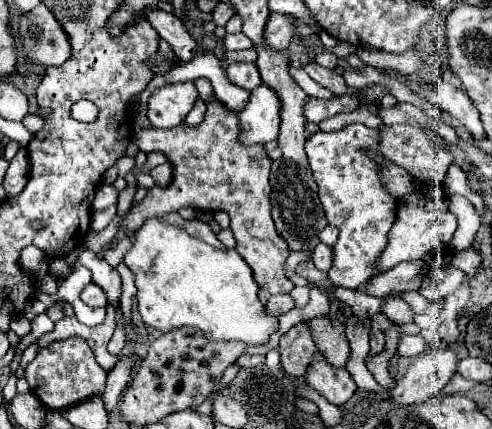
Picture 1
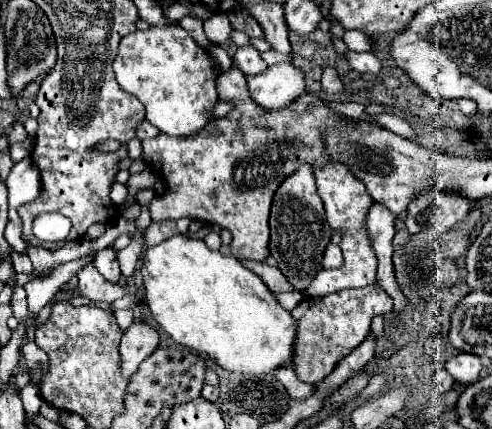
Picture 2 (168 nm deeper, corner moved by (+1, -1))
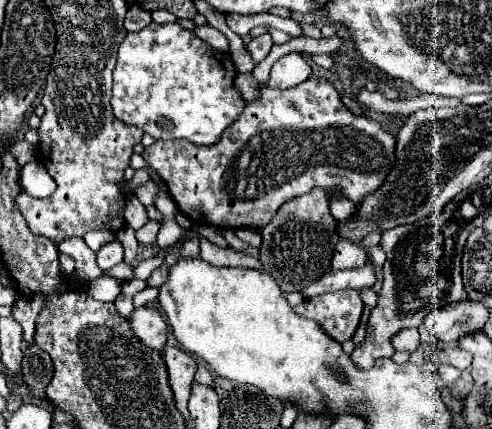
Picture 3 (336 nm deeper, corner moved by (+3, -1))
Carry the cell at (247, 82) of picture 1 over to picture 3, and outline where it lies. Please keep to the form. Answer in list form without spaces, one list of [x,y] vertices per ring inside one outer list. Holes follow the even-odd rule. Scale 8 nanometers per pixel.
[[[260,35],[260,37],[252,39],[252,41],[246,45],[246,51],[250,53],[250,57],[252,57],[254,63],[262,63],[264,57],[270,53],[270,47],[272,47],[270,35]]]

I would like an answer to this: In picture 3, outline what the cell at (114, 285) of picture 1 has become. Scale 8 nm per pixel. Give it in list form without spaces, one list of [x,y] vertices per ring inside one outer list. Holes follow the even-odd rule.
[[[118,239],[116,241],[110,241],[110,243],[102,245],[102,249],[96,253],[96,257],[98,257],[100,269],[102,271],[108,271],[114,265],[122,263],[122,259],[124,259],[124,247],[122,247],[122,243]]]

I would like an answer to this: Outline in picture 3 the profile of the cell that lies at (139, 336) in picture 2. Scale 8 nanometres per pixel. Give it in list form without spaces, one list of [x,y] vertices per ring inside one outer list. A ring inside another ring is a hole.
[[[152,307],[134,309],[128,323],[140,343],[144,343],[146,347],[150,347],[154,351],[164,353],[168,327],[164,323],[164,317],[156,309],[152,309]]]

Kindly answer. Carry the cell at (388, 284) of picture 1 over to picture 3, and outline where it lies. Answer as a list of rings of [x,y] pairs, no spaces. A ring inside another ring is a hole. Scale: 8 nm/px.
[[[344,289],[304,299],[298,307],[294,307],[294,311],[306,319],[318,321],[326,335],[338,343],[344,343],[352,339],[354,331],[360,325],[364,301],[360,297],[360,291]]]

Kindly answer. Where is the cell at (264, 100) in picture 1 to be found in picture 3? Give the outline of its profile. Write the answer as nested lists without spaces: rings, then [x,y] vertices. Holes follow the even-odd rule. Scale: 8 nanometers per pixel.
[[[288,53],[272,65],[266,85],[272,89],[290,89],[306,81],[308,75],[310,75],[310,65],[302,59],[302,55]]]

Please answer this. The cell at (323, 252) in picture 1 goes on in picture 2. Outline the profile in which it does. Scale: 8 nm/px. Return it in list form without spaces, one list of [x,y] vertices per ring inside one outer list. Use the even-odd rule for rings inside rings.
[[[330,243],[326,247],[326,253],[324,253],[324,261],[322,261],[322,267],[324,269],[334,269],[334,267],[340,267],[342,265],[342,249],[334,243]]]

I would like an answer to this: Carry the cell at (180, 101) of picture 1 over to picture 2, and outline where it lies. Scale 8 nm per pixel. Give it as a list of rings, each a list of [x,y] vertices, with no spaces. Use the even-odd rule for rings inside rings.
[[[178,23],[150,27],[146,31],[136,31],[126,35],[120,41],[120,51],[114,59],[114,73],[116,73],[118,85],[144,105],[146,121],[152,123],[160,133],[188,137],[202,131],[214,119],[212,111],[214,111],[214,105],[220,101],[216,91],[216,79],[220,71],[214,65],[210,53],[204,51],[204,47],[200,47]]]

